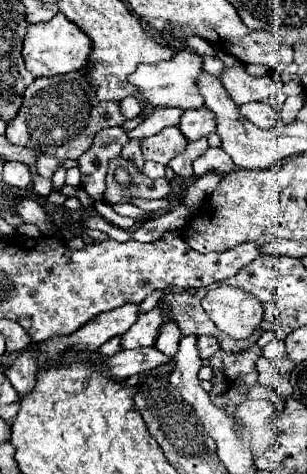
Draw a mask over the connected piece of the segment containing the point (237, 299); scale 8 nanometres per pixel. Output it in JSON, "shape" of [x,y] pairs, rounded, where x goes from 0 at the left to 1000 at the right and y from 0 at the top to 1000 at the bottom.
{"shape":[[[707,605],[661,627],[681,673],[752,715],[805,715],[857,673],[850,639],[792,610]]]}

